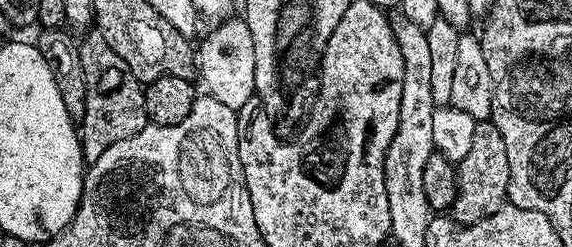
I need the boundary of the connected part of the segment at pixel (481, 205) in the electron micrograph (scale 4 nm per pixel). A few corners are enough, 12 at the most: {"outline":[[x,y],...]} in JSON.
{"outline":[[479,120],[457,161],[452,215],[475,224],[507,203],[508,150]]}

